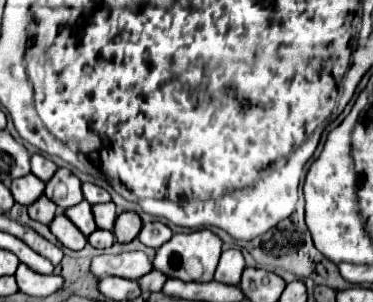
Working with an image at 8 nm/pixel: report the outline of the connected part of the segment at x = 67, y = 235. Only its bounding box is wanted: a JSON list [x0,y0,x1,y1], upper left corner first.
[49,214,87,250]

